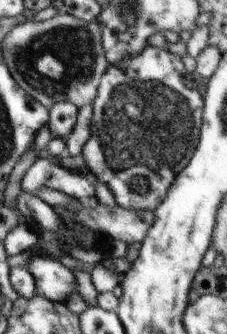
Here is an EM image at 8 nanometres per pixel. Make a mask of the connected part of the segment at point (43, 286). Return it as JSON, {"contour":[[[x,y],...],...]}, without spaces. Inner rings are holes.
{"contour":[[[32,256],[25,263],[27,271],[33,276],[38,294],[52,302],[62,302],[76,292],[76,281],[73,272],[64,267],[58,259],[50,256]]]}

